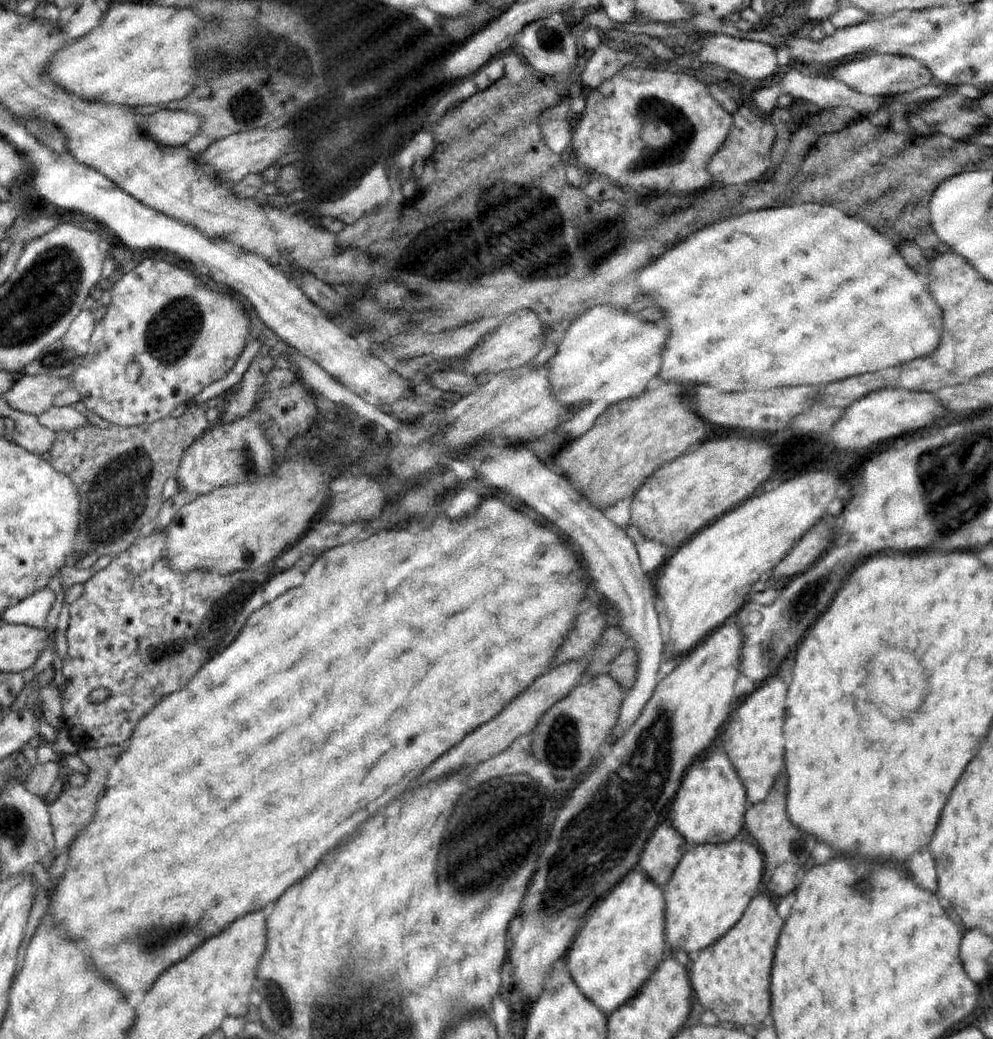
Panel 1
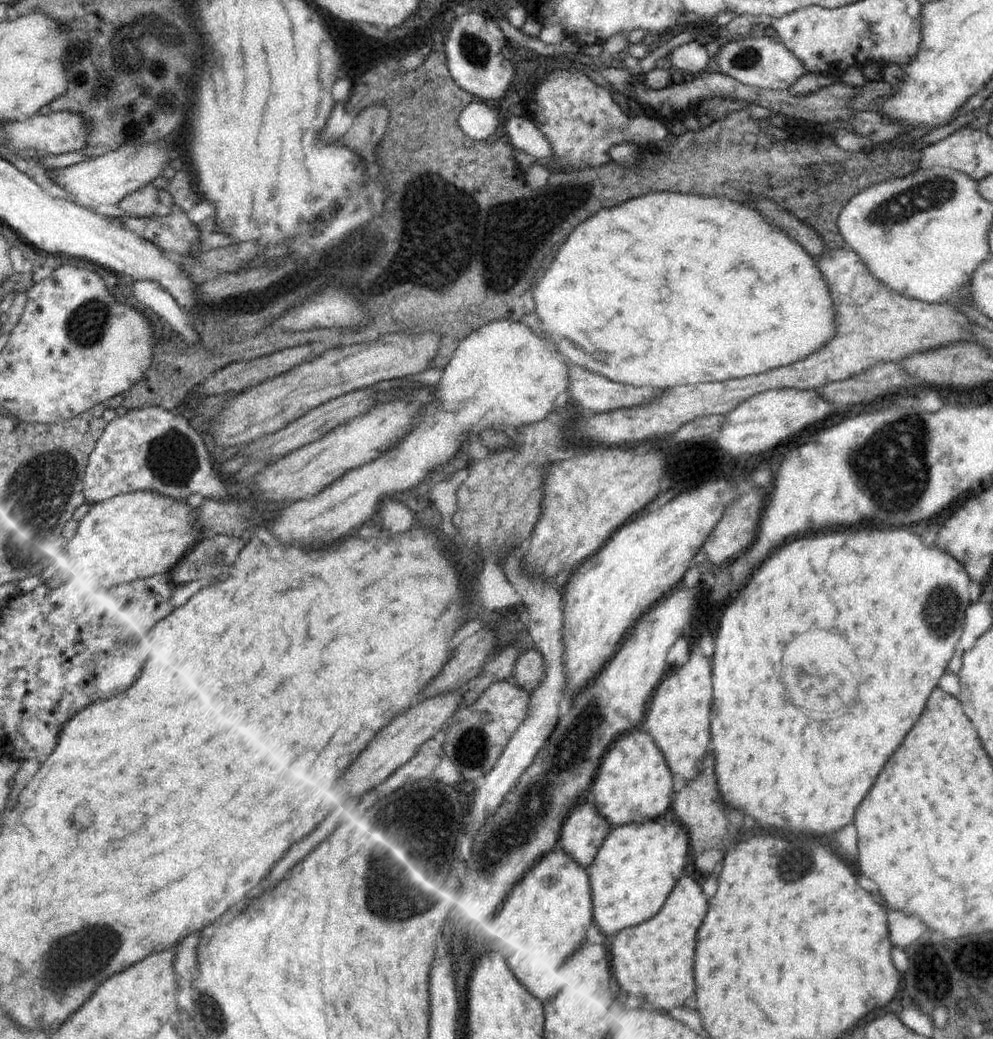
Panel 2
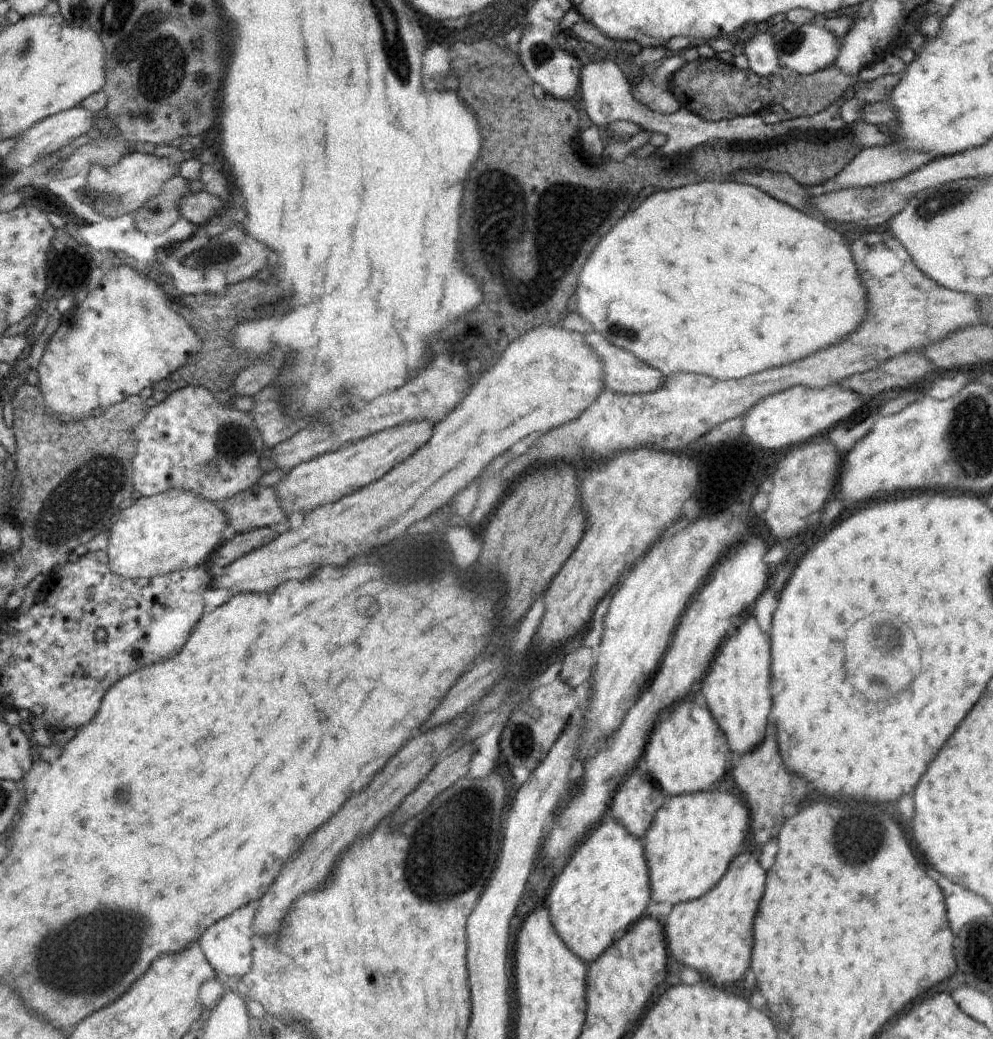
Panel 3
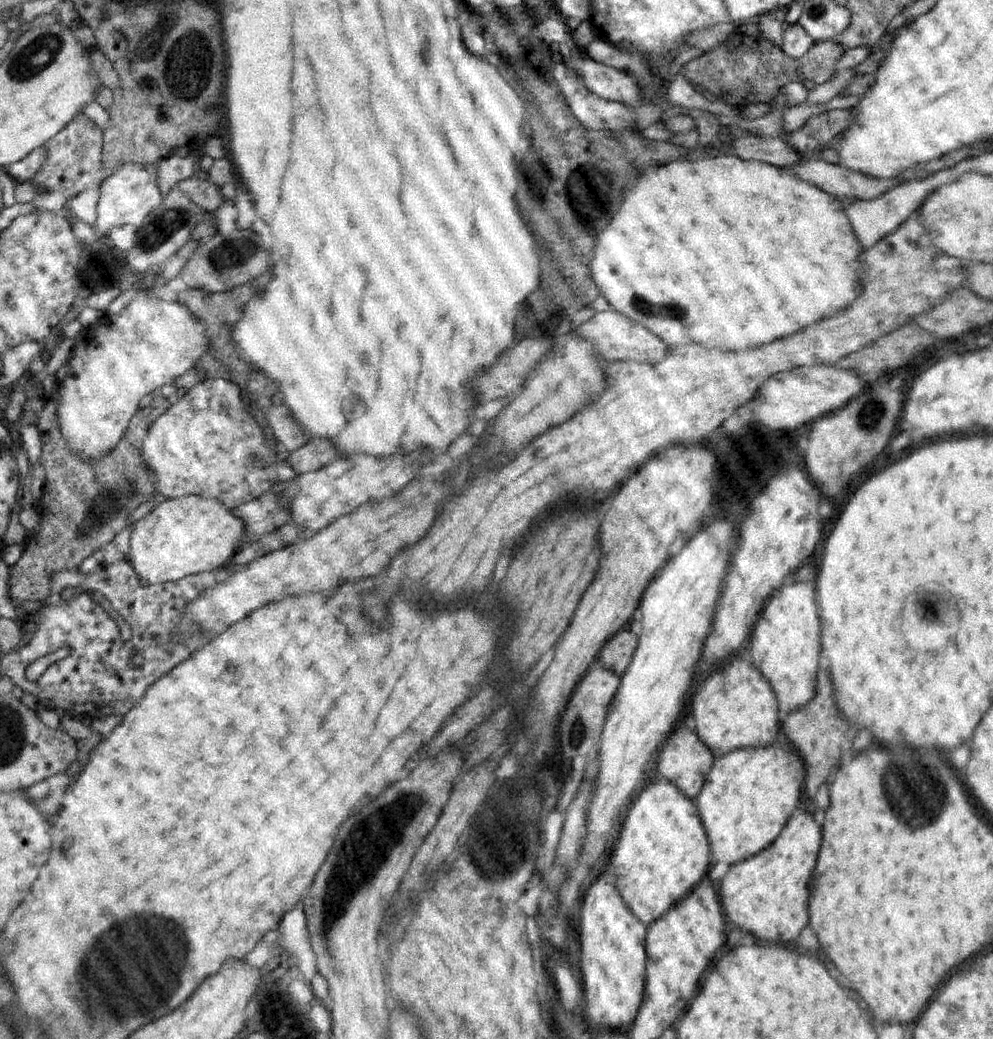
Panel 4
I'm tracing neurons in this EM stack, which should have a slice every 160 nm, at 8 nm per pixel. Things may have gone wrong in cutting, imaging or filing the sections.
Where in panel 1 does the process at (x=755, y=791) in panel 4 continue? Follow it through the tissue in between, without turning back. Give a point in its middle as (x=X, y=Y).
(x=711, y=888)

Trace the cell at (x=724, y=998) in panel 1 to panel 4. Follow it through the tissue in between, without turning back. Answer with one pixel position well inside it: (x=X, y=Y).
(x=768, y=894)

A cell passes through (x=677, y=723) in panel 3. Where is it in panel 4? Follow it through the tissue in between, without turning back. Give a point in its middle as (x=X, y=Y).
(x=735, y=708)

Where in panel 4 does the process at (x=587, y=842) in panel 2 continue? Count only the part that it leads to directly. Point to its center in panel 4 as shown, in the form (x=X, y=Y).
(x=685, y=761)

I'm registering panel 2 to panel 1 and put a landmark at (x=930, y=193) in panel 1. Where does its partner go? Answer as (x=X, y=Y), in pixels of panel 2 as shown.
(x=845, y=189)

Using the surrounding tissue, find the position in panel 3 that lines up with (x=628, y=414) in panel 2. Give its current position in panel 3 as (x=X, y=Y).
(x=683, y=402)

